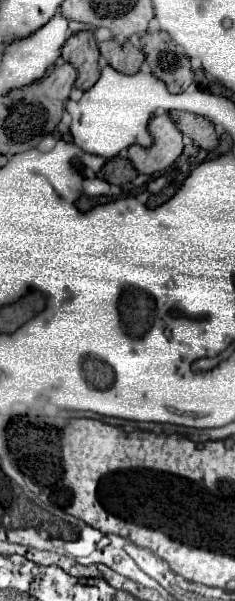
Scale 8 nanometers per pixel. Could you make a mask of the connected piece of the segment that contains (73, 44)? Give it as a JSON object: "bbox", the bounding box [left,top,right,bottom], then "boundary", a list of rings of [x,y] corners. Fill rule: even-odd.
{"bbox":[60,32,100,90],"boundary":[[[90,32],[74,34],[64,44],[64,50],[62,50],[60,58],[76,68],[76,72],[78,72],[76,88],[88,90],[100,78],[100,68],[98,68],[100,52],[98,52],[96,40],[94,40],[94,36]]]}

